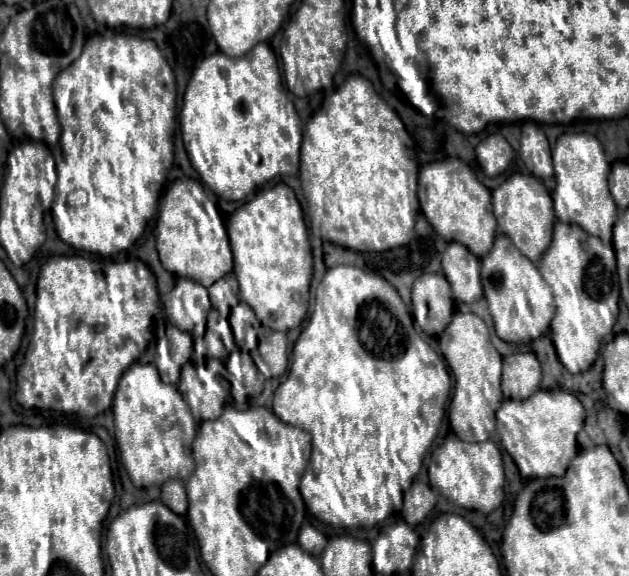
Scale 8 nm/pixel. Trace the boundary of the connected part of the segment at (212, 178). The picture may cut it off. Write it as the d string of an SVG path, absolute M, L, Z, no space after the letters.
M258 43L252 51L238 59L220 51L204 58L188 81L180 111L180 127L192 167L220 199L240 201L256 187L278 175L298 175L302 129L294 103L288 99L288 91L282 83L276 55L266 43Z

